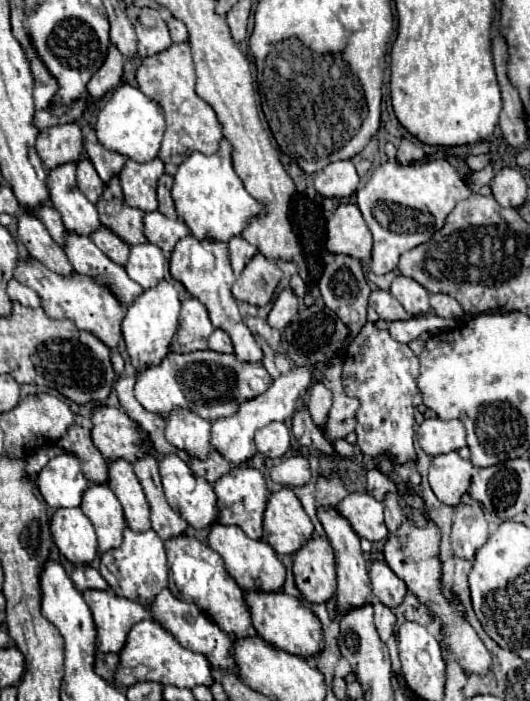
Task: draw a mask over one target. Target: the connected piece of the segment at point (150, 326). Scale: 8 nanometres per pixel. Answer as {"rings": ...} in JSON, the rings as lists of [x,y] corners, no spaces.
{"rings":[[[160,280],[154,288],[148,288],[134,298],[122,320],[122,334],[132,366],[136,370],[144,370],[148,366],[160,364],[162,358],[170,352],[172,336],[178,330],[178,314],[180,314],[178,292],[168,280]]]}

